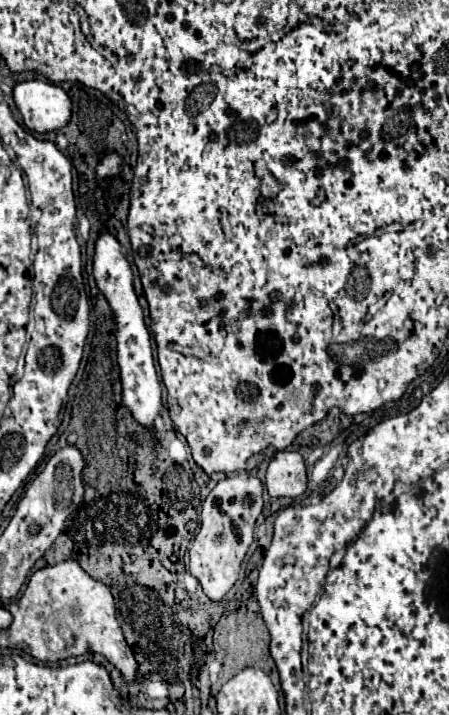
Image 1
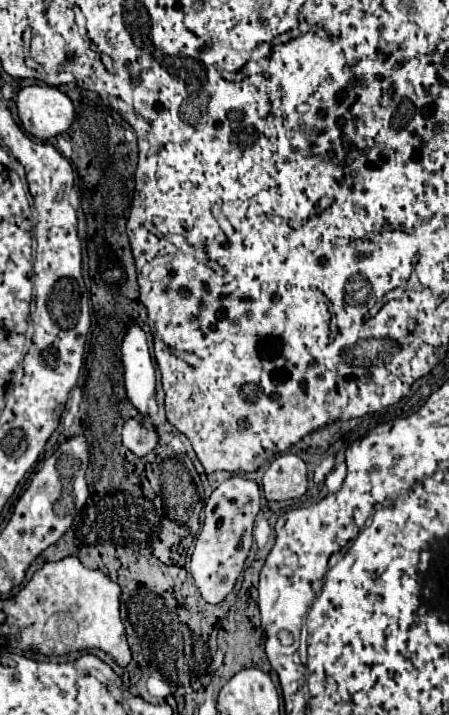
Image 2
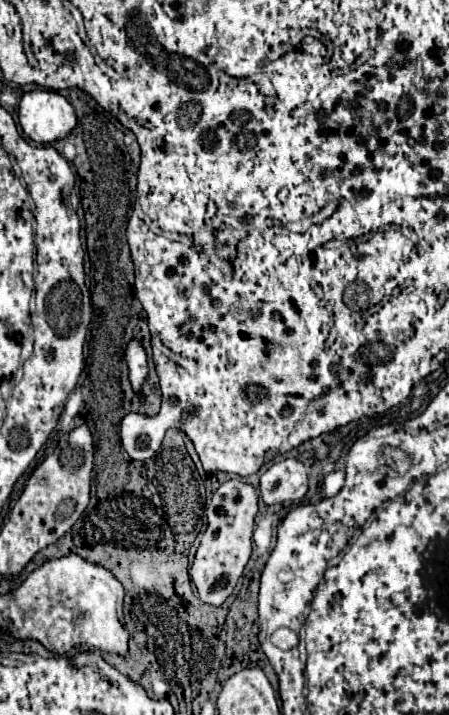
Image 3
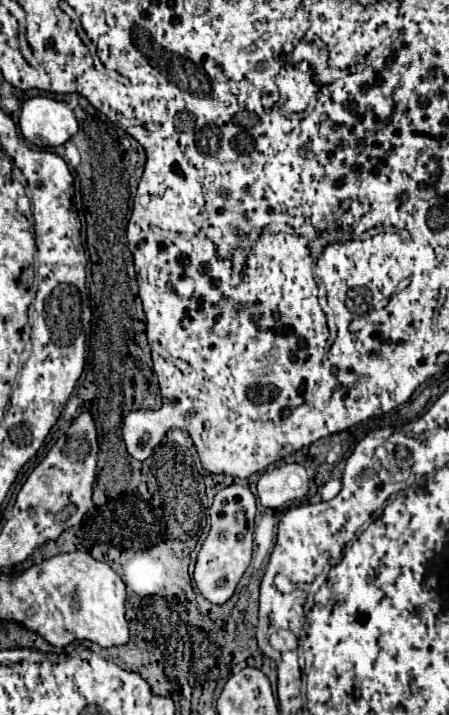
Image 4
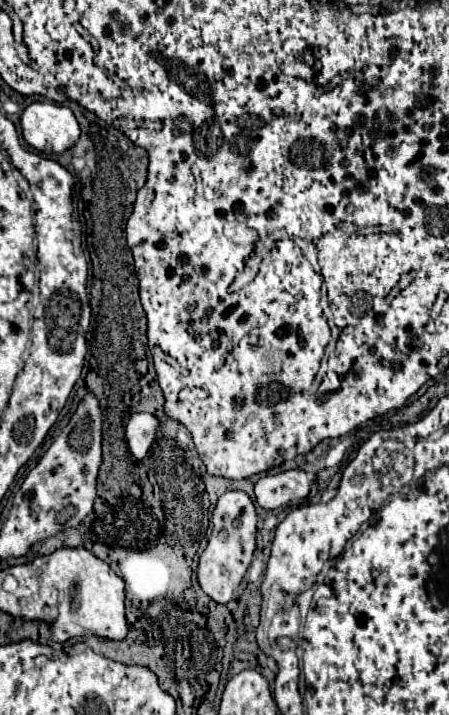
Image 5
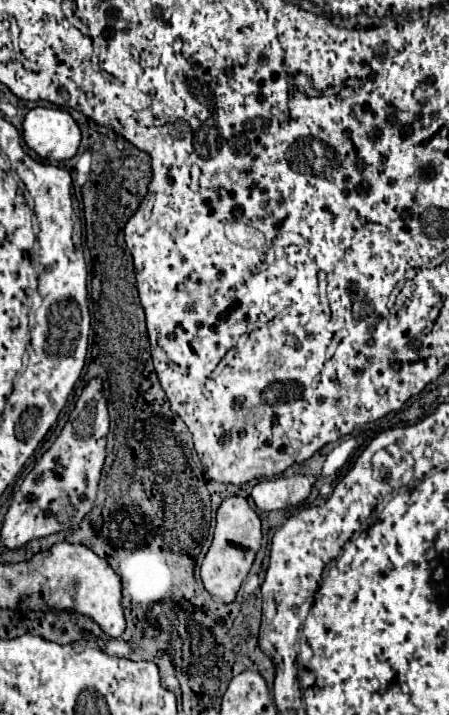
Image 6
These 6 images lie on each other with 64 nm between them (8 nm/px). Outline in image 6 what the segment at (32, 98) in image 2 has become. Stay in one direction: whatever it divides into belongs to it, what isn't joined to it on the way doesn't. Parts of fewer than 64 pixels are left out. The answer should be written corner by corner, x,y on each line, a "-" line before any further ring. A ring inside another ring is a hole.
36,106
28,110
22,124
22,136
40,158
68,160
80,144
80,128
64,108

